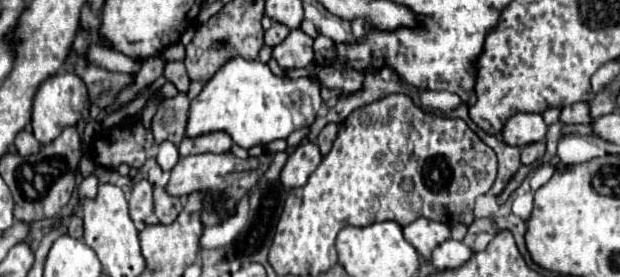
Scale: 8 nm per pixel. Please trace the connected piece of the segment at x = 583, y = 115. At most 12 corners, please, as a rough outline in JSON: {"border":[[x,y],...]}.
{"border":[[589,103],[561,109],[561,123],[593,123]]}

